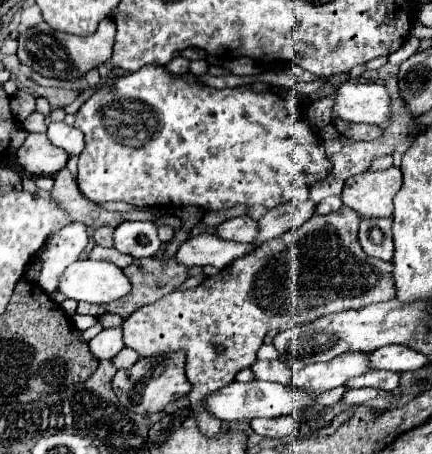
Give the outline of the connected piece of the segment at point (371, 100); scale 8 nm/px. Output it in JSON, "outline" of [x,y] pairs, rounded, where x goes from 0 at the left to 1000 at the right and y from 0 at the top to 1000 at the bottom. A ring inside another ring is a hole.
{"outline":[[[810,167],[778,198],[769,233],[769,273],[787,260],[796,269],[847,269],[884,278],[903,251],[903,216],[884,185],[829,181],[829,167]]]}

